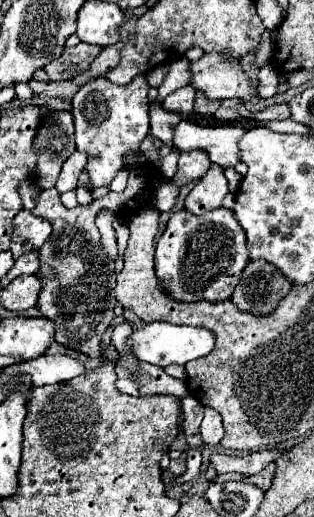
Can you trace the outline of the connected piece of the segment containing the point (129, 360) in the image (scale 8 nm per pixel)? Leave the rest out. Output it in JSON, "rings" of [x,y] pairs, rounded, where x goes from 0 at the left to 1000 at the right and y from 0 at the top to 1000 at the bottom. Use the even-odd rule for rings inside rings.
{"rings":[[[408,623],[363,634],[357,665],[369,669],[382,692],[369,700],[369,750],[408,766],[490,766],[490,762],[541,762],[561,770],[599,766],[599,747],[586,735],[541,731],[522,712],[446,700],[414,677],[401,677],[401,662],[420,646]]]}

